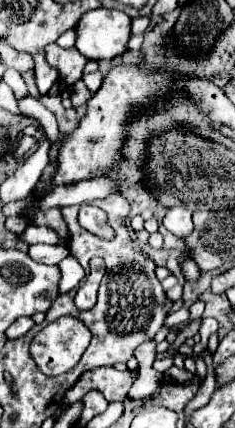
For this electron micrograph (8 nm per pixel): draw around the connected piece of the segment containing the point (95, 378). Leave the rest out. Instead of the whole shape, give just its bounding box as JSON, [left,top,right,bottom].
[64,367,138,405]

